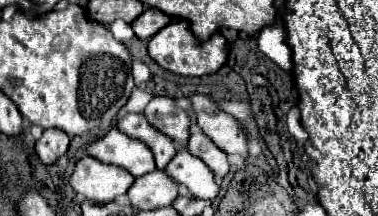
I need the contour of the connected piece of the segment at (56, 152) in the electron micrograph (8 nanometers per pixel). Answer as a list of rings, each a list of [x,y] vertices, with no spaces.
[[[45,129],[35,145],[39,159],[47,165],[55,163],[57,157],[61,157],[67,151],[67,147],[69,147],[69,137],[59,129]]]

